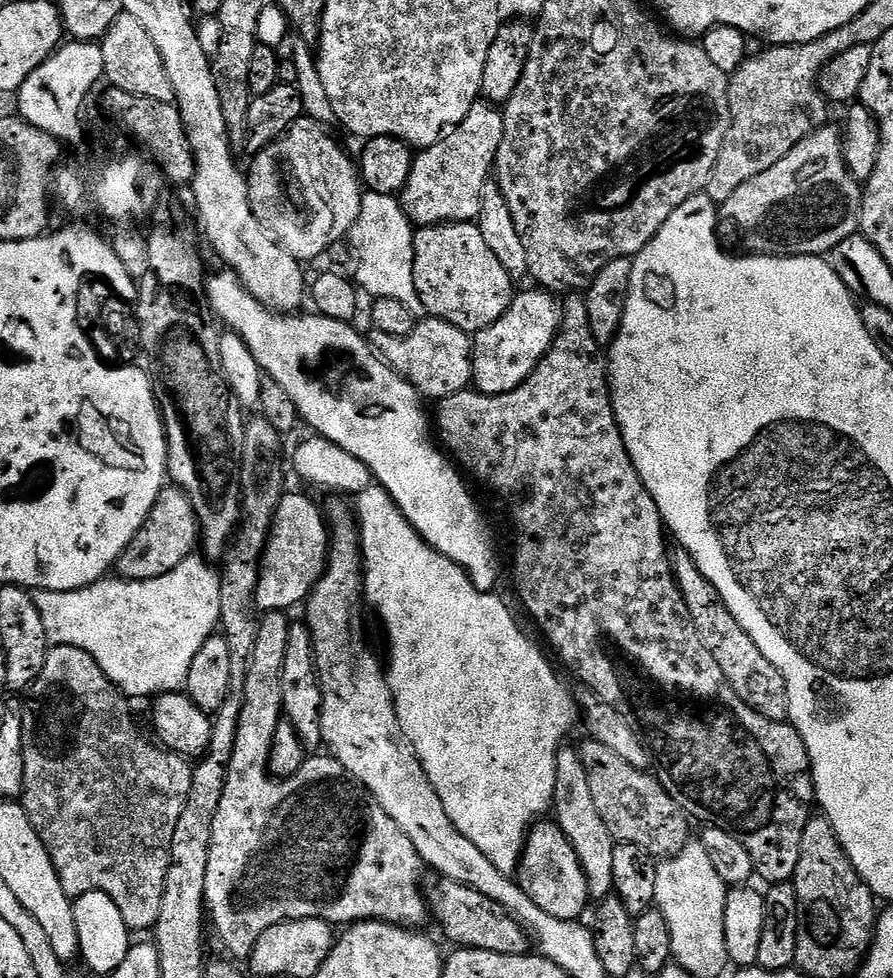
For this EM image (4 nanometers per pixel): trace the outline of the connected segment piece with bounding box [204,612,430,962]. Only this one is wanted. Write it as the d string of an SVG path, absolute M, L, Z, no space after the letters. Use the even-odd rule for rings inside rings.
M265 612L259 617L258 620L260 629L258 630L258 638L254 642L254 654L250 658L250 666L248 667L248 673L246 674L246 682L244 683L244 705L242 706L242 714L240 715L238 722L238 738L234 742L234 758L230 760L230 778L226 778L226 790L222 794L222 802L218 805L218 814L214 814L214 834L210 838L210 863L206 865L206 894L204 895L204 906L206 909L207 919L210 921L210 928L216 931L218 939L224 943L224 948L229 957L235 958L237 961L244 962L249 959L254 950L254 946L258 942L258 938L262 938L262 934L266 930L270 930L270 926L278 926L282 922L287 920L301 920L302 918L322 918L327 920L329 924L333 926L351 926L362 920L386 920L389 924L402 924L405 926L420 926L420 923L424 919L429 919L430 916L430 904L426 899L425 893L422 891L422 884L420 888L420 879L424 876L426 871L426 865L424 860L421 858L418 850L414 848L414 842L410 840L402 832L402 826L398 826L398 822L394 822L394 818L390 818L390 814L386 814L386 810L382 810L382 806L378 802L378 798L374 798L374 794L370 794L370 790L366 790L366 786L362 786L362 782L358 782L349 772L346 770L346 766L342 766L342 762L338 762L330 754L323 754L324 756L313 755L307 762L302 766L302 770L298 770L298 774L294 774L290 778L285 780L278 780L271 772L268 771L268 755L272 749L272 731L276 728L276 722L278 717L281 715L282 709L280 706L279 698L282 694L282 662L286 662L286 642L290 638L290 630L288 629L290 620L285 613L282 612Z

